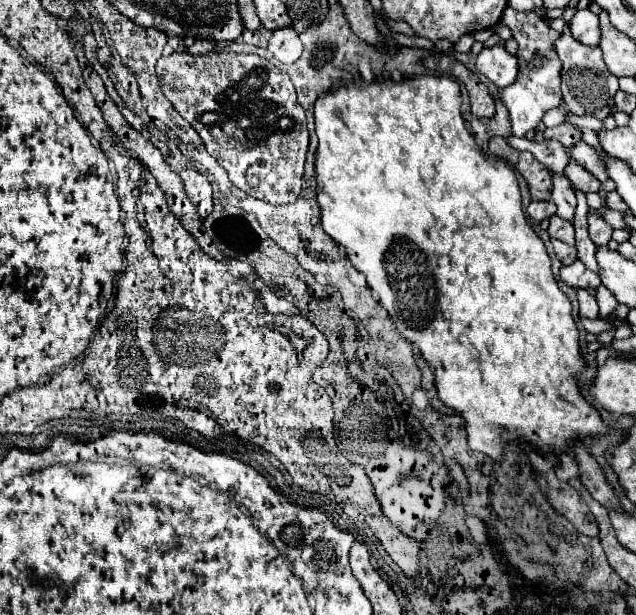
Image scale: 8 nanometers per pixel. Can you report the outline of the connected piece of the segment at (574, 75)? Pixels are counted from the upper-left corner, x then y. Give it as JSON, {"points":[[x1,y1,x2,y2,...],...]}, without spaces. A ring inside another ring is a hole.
{"points":[[568,25,560,33,560,37,554,41,554,49,558,57,562,59,562,107,574,115,593,116,603,121,611,114,612,105,614,105,614,95,618,91,618,79,606,69,602,61,602,51,598,47,586,47,578,43]]}

